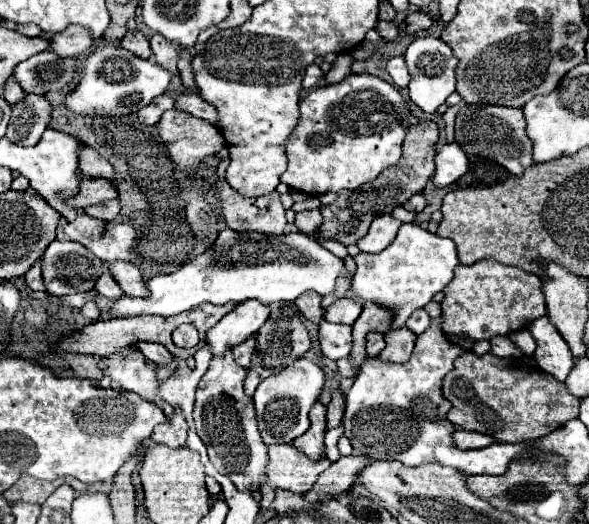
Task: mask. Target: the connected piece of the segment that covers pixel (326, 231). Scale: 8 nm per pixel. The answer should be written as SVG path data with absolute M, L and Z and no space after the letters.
M422 121L418 125L412 125L406 133L404 147L402 147L402 157L400 157L398 165L386 169L390 175L378 175L378 179L362 185L356 191L340 191L334 203L320 209L322 217L324 217L320 233L326 239L336 239L344 245L354 245L368 231L374 217L392 213L394 207L404 205L414 193L422 193L428 179L434 175L436 141L438 141L436 123Z

